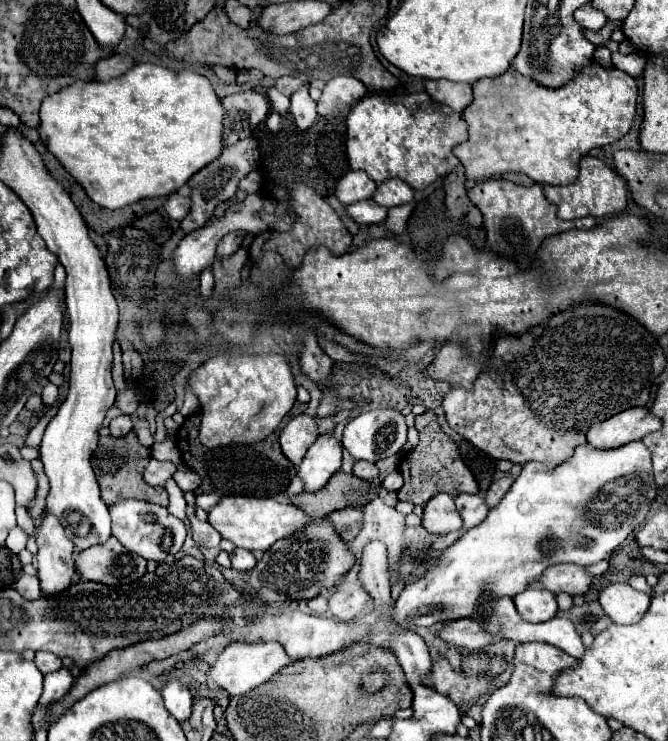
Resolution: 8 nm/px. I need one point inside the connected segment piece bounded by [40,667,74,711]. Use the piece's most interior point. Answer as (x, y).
(56, 685)

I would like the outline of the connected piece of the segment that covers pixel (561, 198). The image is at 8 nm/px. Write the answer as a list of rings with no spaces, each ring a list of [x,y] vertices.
[[[582,157],[580,175],[572,185],[544,187],[544,193],[546,193],[546,199],[552,205],[556,205],[558,219],[562,219],[562,221],[572,221],[572,219],[588,217],[588,215],[592,215],[592,217],[618,215],[628,205],[628,185],[626,185],[626,181],[596,157]]]

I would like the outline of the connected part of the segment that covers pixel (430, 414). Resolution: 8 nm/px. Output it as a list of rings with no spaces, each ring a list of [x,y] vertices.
[[[426,411],[416,417],[416,429],[420,443],[400,459],[400,473],[404,475],[404,487],[398,491],[400,501],[410,501],[414,505],[426,505],[436,493],[478,493],[478,485],[470,469],[464,465],[458,445],[442,433],[436,423],[434,411]]]

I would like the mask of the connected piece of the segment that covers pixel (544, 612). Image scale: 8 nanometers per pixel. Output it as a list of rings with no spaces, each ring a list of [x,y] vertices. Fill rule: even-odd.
[[[528,587],[528,591],[522,591],[520,595],[516,595],[514,603],[520,617],[528,623],[544,623],[556,617],[556,611],[558,611],[556,597],[550,591],[534,589],[534,587]]]

